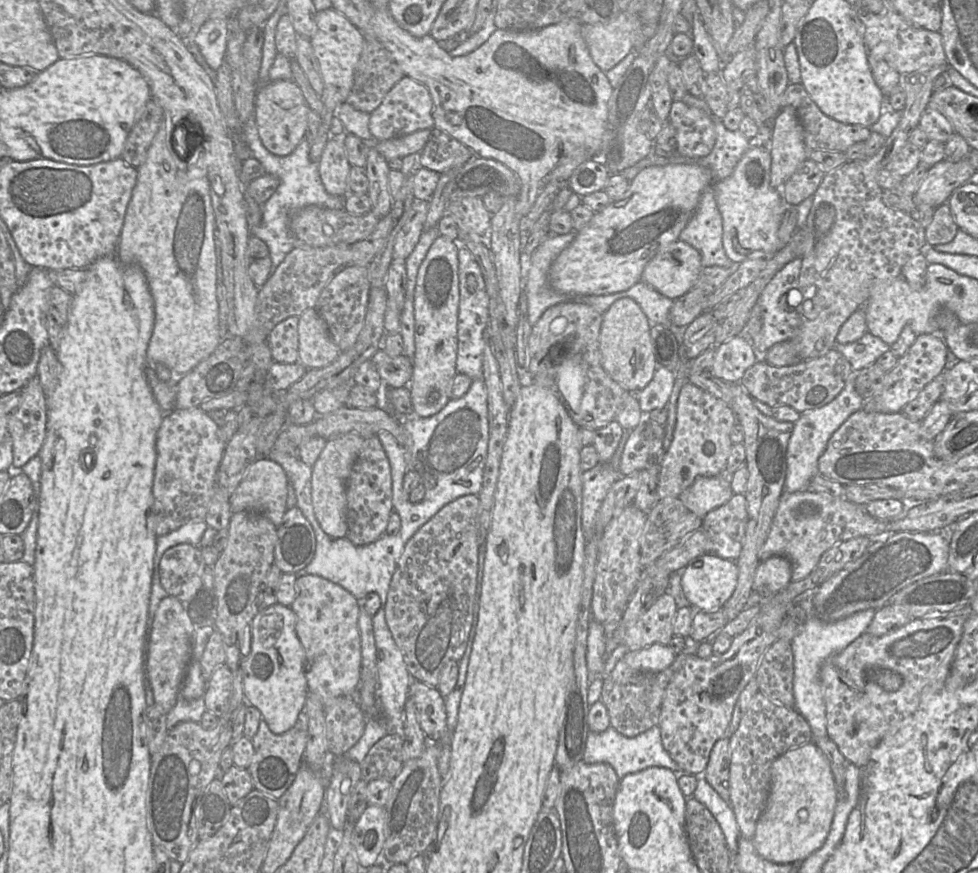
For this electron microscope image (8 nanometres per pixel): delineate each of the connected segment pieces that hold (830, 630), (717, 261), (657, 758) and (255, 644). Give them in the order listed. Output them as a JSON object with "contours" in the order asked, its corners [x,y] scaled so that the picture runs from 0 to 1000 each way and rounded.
{"contours":[[[[828,682],[818,685],[814,691],[819,691],[824,701],[824,711],[817,725],[810,732],[809,741],[811,748],[812,777],[811,777],[811,795],[813,801],[812,811],[824,824],[828,830],[831,847],[847,843],[845,834],[845,816],[844,803],[838,780],[838,764],[840,759],[850,750],[863,745],[876,730],[884,725],[892,709],[895,706],[895,698],[885,698],[875,701],[865,708],[855,712],[844,712],[839,710],[833,702]]],[[[728,210],[718,220],[713,239],[693,275],[706,279],[716,290],[719,306],[749,306],[753,302],[743,294],[738,270],[739,253]]],[[[625,832],[615,840],[602,837],[596,871],[601,875],[621,874],[625,876],[634,893],[642,887],[668,877],[681,879],[687,882],[692,888],[692,891],[701,887],[696,883],[693,875],[678,856],[673,832],[668,832],[649,844],[640,844]]],[[[281,691],[265,699],[257,715],[257,741],[248,775],[249,801],[251,806],[266,814],[281,841],[298,835],[311,812],[315,795],[311,756],[312,747],[303,726],[303,704],[298,695]]]]}

